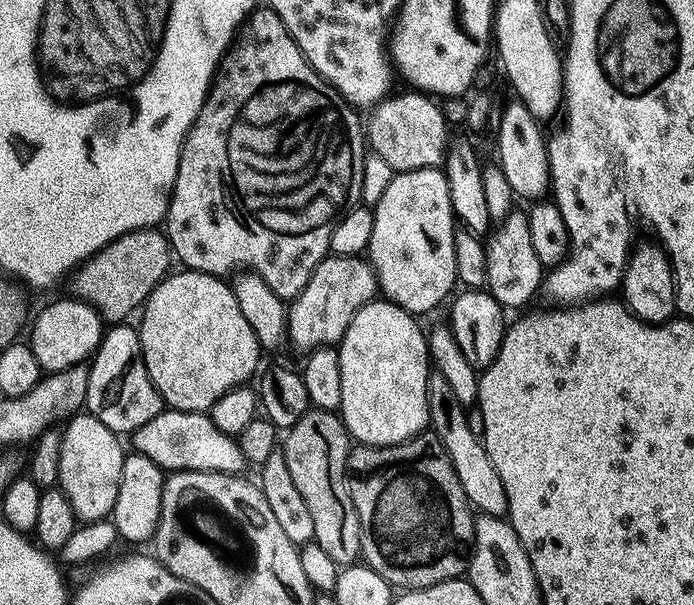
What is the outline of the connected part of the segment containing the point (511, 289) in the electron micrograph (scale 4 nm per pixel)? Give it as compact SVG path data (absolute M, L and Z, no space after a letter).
M513 210L504 221L495 225L494 231L487 237L486 247L488 250L486 288L499 304L509 309L520 308L535 292L541 291L546 268L540 263L538 254L534 254L534 241L530 236L528 217L523 211Z

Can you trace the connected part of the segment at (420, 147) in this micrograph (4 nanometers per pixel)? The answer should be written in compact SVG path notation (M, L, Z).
M419 90L407 91L401 96L389 95L371 109L371 116L366 120L369 147L375 155L386 158L396 174L419 168L440 168L450 147L444 112L433 97Z

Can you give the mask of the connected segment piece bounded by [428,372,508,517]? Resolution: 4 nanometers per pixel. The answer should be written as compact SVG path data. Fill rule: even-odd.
M437 372L429 375L428 414L431 429L436 433L442 444L446 446L447 453L450 454L451 461L454 462L455 473L469 504L483 515L505 517L508 511L508 503L506 502L506 492L505 486L502 484L502 478L494 469L494 464L485 450L481 437L470 431L464 405L458 402L458 398L455 397L454 390L451 389L445 376Z

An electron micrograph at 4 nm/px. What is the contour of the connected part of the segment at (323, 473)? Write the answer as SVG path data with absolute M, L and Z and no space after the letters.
M309 407L306 414L302 414L302 418L298 418L298 422L294 422L294 426L287 429L282 436L282 451L286 458L286 466L290 469L290 474L294 478L295 484L298 485L298 490L302 494L302 499L306 501L306 507L310 510L311 517L314 518L314 534L315 541L333 559L335 564L347 566L355 564L361 559L360 554L360 523L358 522L358 514L354 510L354 502L350 498L350 490L348 489L348 454L350 451L350 437L348 429L344 426L344 421L340 419L336 412L327 412L321 408Z

